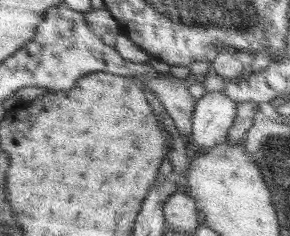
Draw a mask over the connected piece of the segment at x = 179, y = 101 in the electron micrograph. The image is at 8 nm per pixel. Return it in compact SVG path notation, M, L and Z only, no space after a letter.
M170 73L159 74L152 79L144 75L133 77L138 77L141 85L161 102L181 136L188 139L192 134L192 117L196 104L196 99L188 91L191 85L189 81L176 79Z

